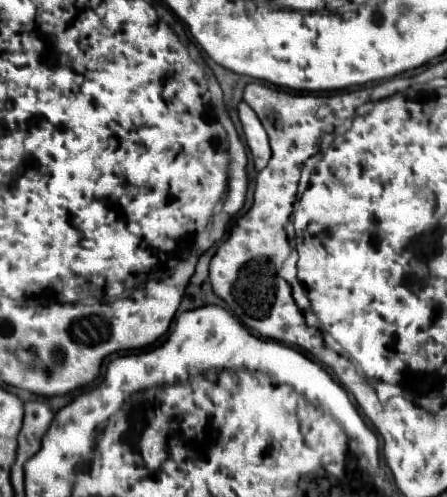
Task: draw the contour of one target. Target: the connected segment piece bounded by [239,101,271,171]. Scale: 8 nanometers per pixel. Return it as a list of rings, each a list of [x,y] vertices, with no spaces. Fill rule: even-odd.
[[[245,101],[239,103],[239,119],[241,119],[241,125],[243,125],[247,147],[251,149],[251,155],[253,155],[253,161],[255,161],[255,169],[261,171],[271,159],[269,137],[263,129],[259,117],[255,115],[255,111]]]

